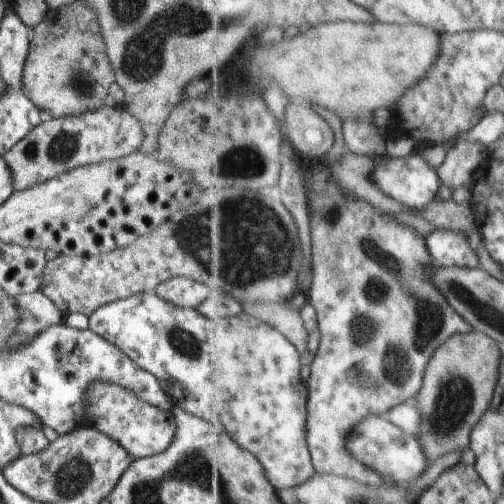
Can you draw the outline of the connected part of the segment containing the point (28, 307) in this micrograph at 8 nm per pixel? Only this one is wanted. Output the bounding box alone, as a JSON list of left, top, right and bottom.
[2,290,64,351]

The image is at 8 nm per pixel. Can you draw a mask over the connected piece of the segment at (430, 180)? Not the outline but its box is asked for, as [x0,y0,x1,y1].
[374,154,442,209]

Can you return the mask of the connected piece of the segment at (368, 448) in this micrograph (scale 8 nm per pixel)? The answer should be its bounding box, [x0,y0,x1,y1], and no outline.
[347,415,431,485]

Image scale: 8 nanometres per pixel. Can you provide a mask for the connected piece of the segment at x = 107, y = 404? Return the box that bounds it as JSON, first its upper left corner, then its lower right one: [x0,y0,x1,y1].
[83,379,177,461]

